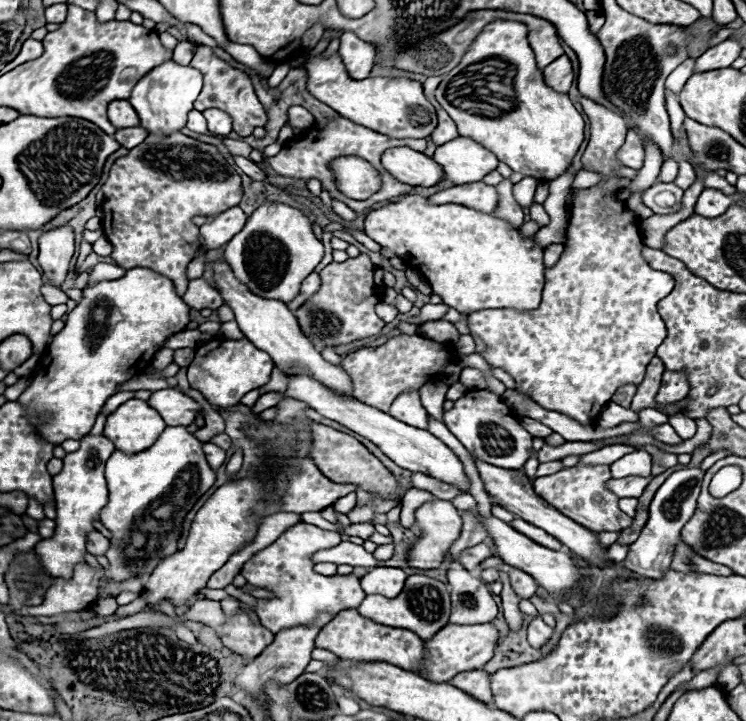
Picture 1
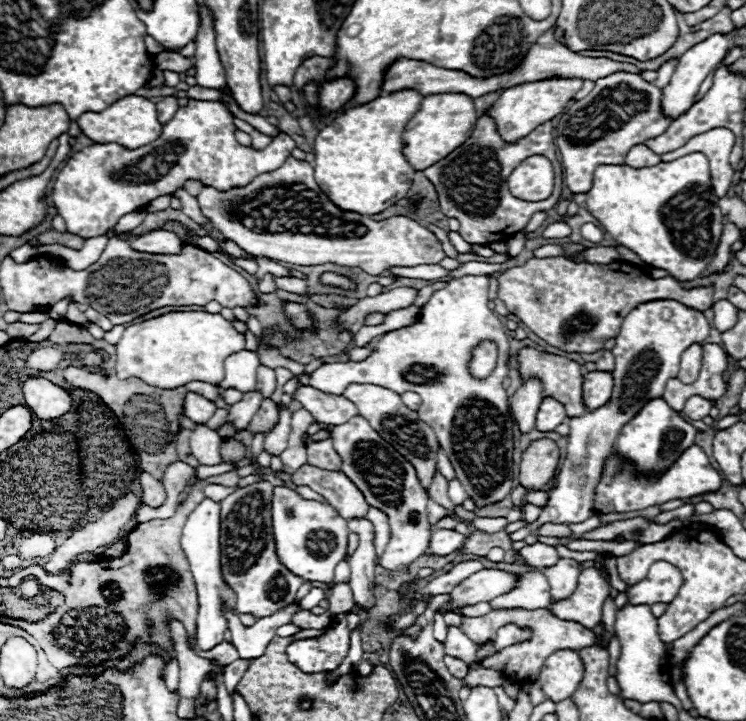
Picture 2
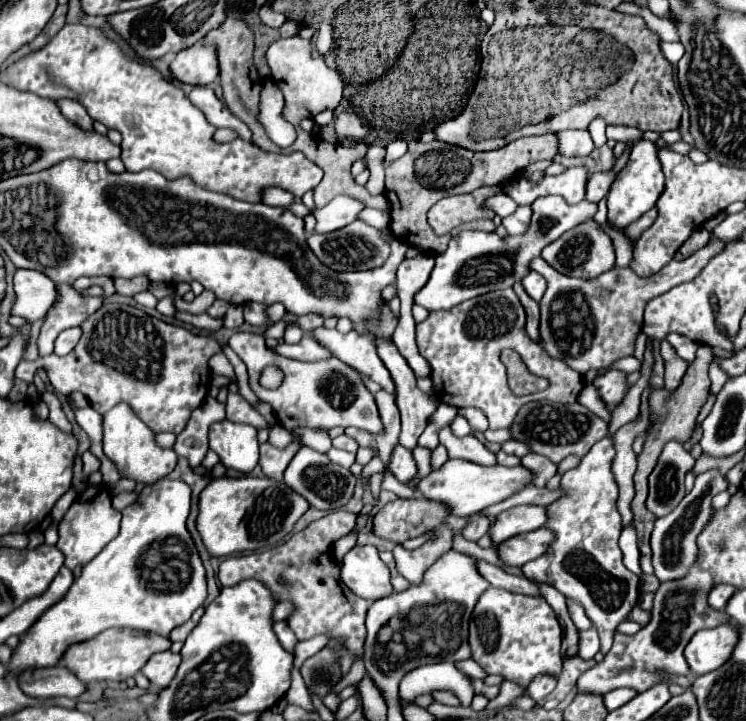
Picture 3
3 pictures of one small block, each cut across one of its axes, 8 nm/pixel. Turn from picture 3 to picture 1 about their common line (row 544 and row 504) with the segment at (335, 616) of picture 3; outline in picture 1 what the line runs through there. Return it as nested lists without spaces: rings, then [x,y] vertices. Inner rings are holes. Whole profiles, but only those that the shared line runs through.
[[[302,458],[298,464],[298,474],[288,480],[286,494],[280,498],[280,508],[284,512],[320,512],[332,506],[338,498],[354,492],[352,484],[336,484],[326,478],[310,458]]]

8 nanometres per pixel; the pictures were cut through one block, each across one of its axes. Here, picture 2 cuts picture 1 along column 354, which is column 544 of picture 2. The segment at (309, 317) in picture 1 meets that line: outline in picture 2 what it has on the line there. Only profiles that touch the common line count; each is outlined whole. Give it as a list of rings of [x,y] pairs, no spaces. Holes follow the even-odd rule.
[[[532,258],[524,266],[510,268],[498,276],[498,300],[518,316],[536,336],[564,352],[596,352],[620,330],[624,316],[642,302],[678,300],[696,310],[712,308],[714,288],[682,288],[672,276],[650,278],[628,262],[576,264],[568,258]]]

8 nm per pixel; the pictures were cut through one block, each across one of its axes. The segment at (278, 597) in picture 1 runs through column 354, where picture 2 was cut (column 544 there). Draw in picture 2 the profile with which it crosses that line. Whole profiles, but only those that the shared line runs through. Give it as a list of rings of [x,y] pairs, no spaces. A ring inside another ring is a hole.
[[[534,571],[522,573],[518,586],[512,592],[502,594],[490,602],[490,606],[498,610],[508,610],[508,608],[538,610],[546,608],[548,604],[550,604],[550,586],[543,574]]]

